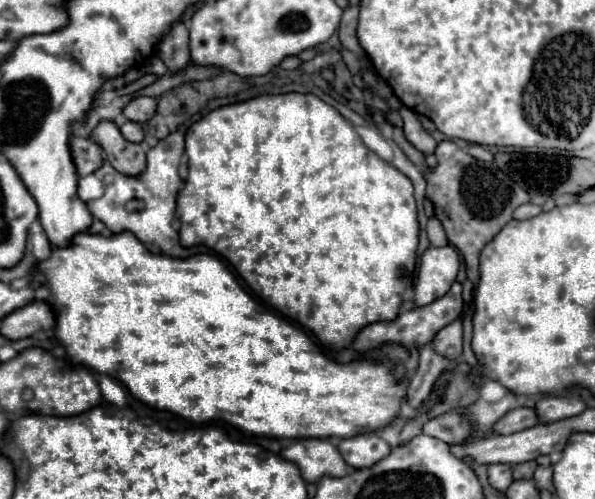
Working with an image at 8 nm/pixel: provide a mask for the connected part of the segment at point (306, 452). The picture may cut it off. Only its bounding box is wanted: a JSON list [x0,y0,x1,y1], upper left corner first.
[281,439,349,483]

